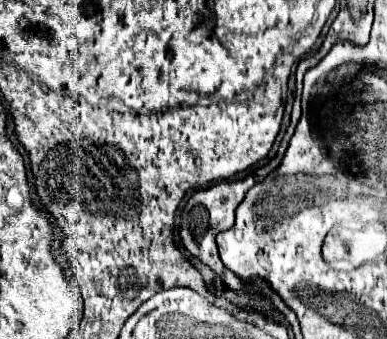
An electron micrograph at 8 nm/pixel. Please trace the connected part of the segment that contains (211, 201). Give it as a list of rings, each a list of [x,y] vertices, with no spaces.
[[[265,167],[257,169],[257,175],[251,173],[243,179],[235,179],[235,181],[221,181],[217,185],[211,185],[207,189],[199,189],[195,193],[191,193],[191,197],[187,199],[185,207],[183,207],[183,213],[181,213],[181,225],[179,225],[179,241],[181,245],[193,255],[197,257],[201,263],[205,263],[209,269],[213,269],[229,289],[237,291],[237,295],[245,295],[245,293],[251,293],[247,285],[239,283],[239,279],[219,261],[219,253],[217,253],[217,243],[215,243],[215,237],[217,233],[229,229],[235,221],[235,207],[243,201],[247,189],[251,185],[255,185],[257,181],[261,181],[265,177]]]

